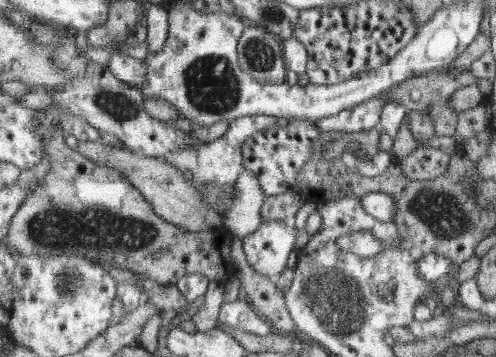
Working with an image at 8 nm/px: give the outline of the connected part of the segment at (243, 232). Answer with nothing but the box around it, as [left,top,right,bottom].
[223,169,266,238]

